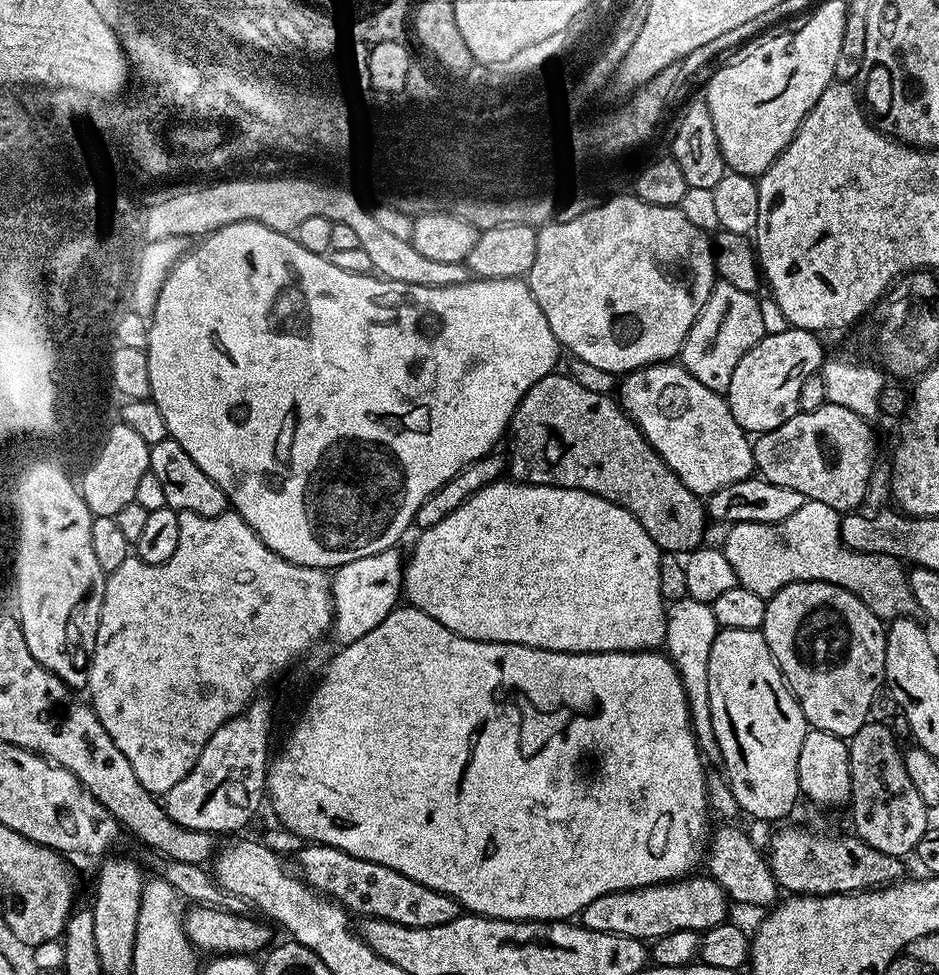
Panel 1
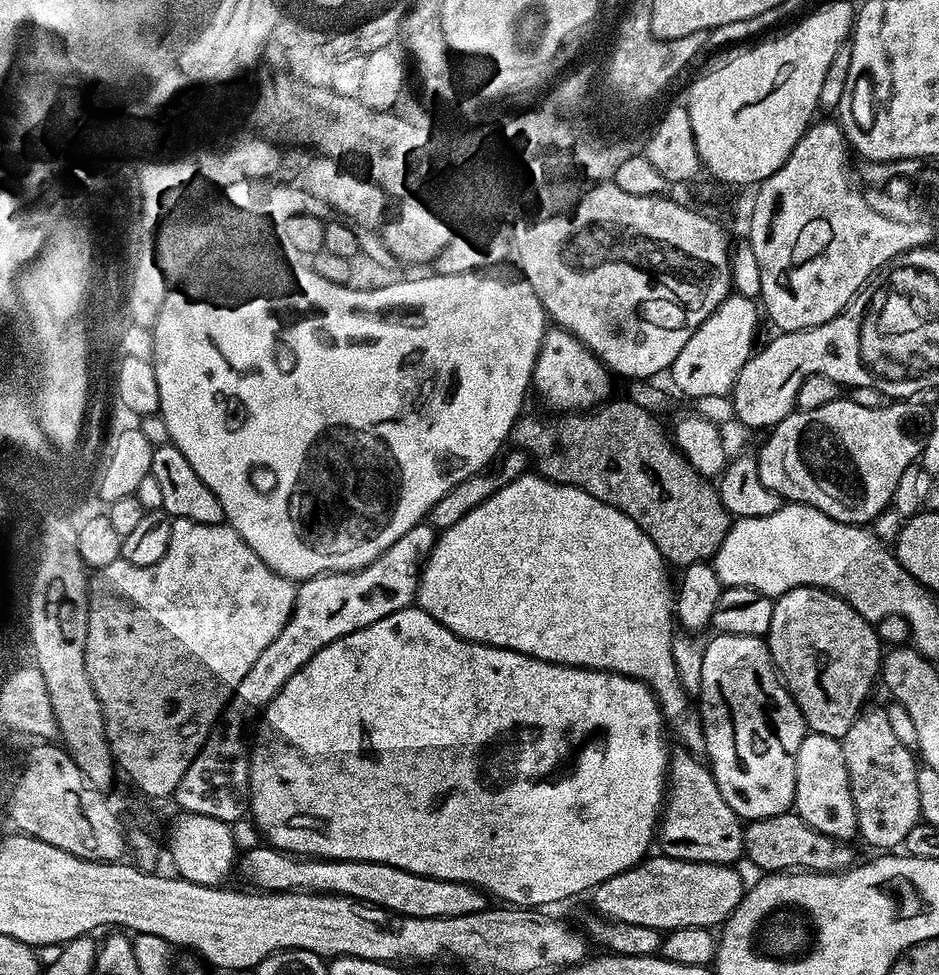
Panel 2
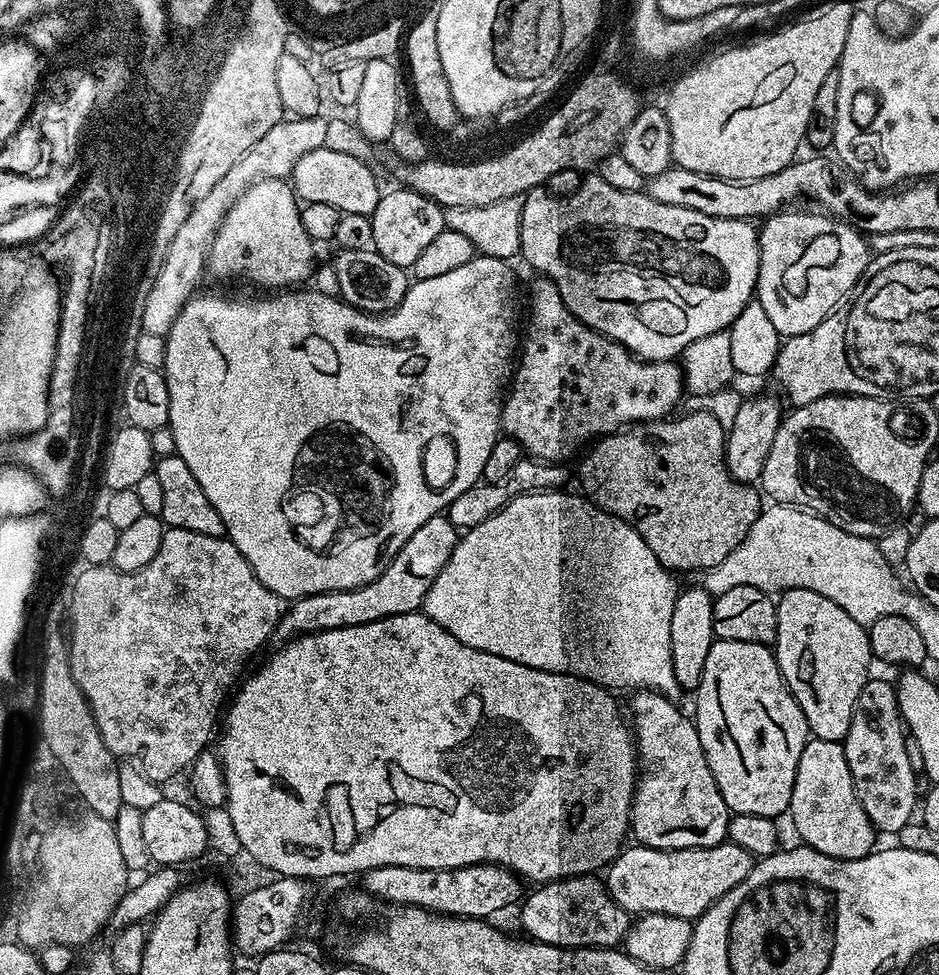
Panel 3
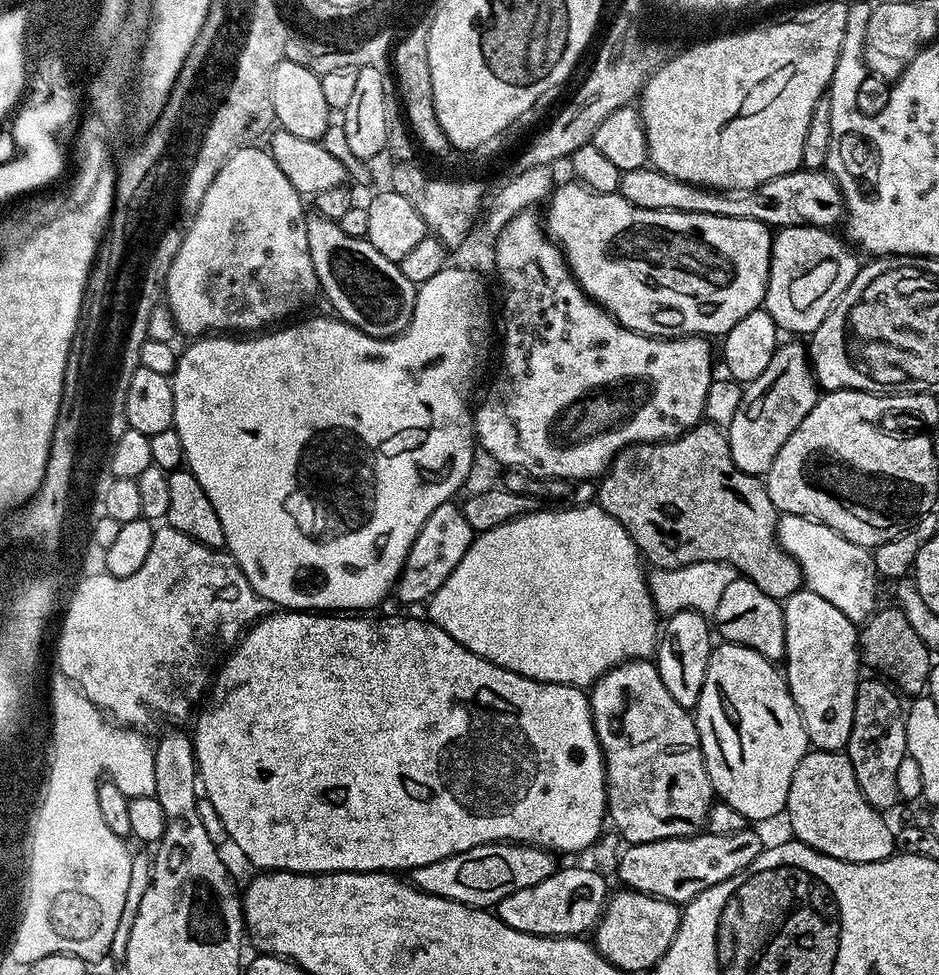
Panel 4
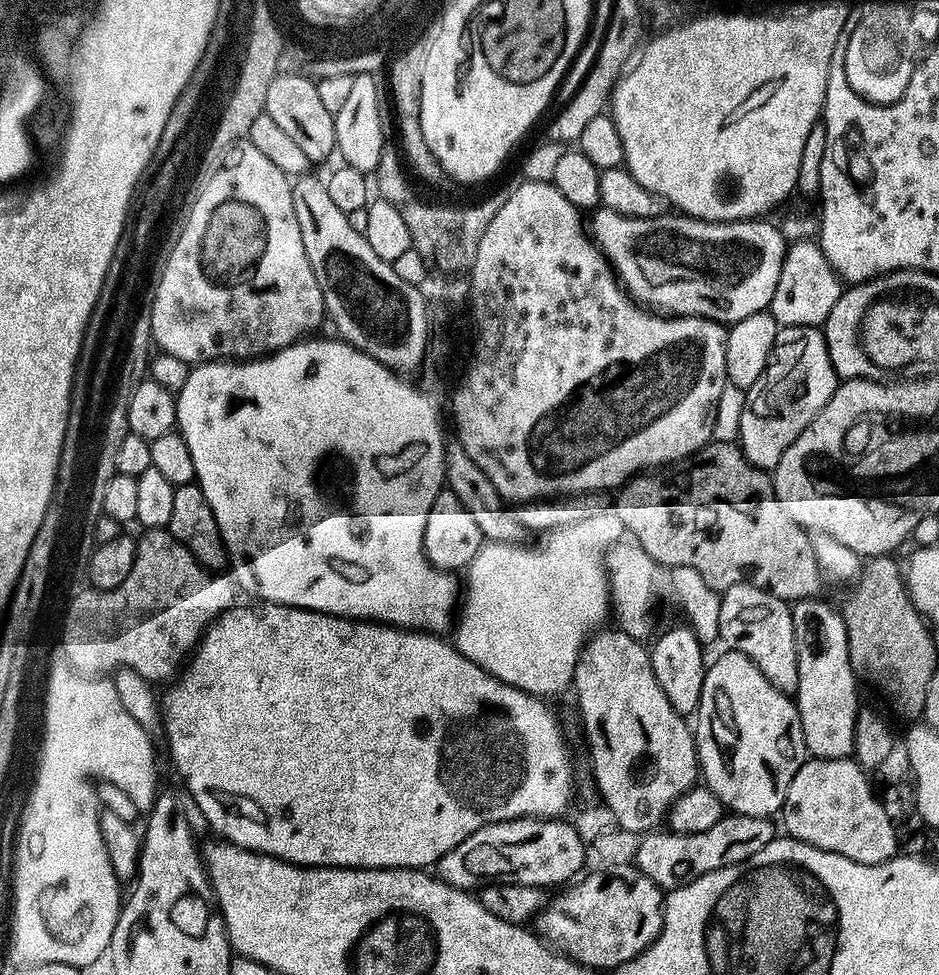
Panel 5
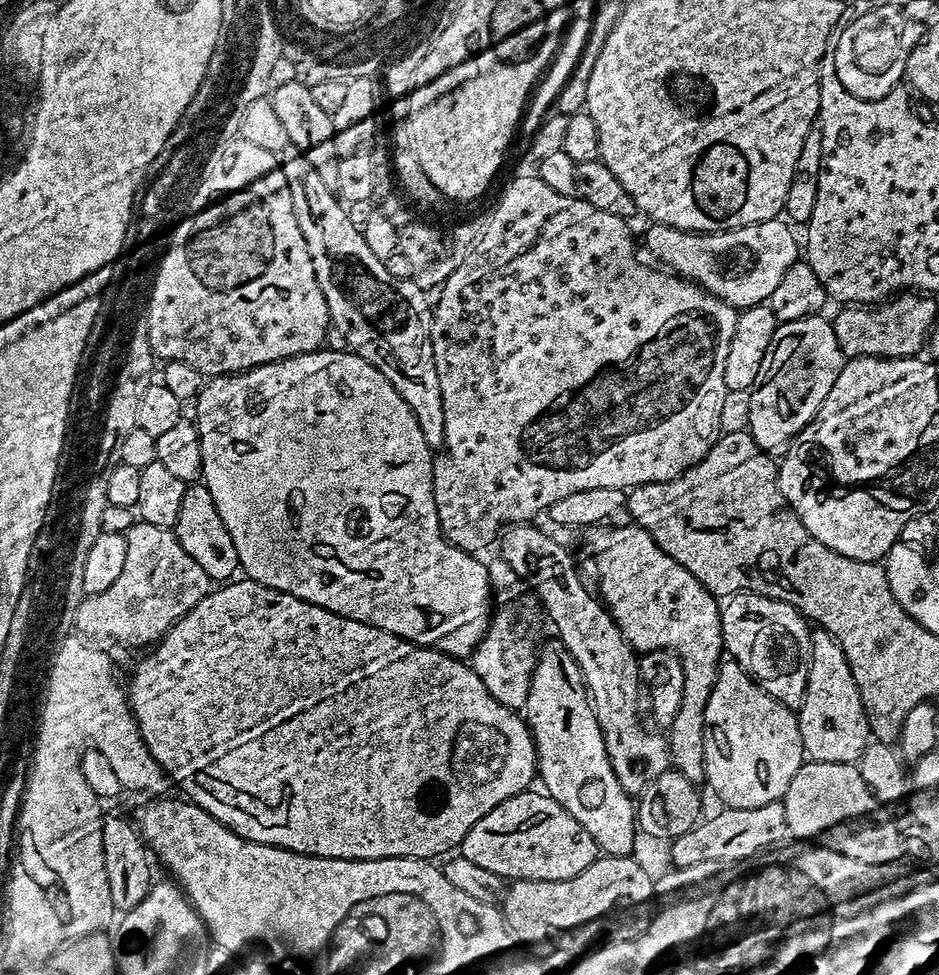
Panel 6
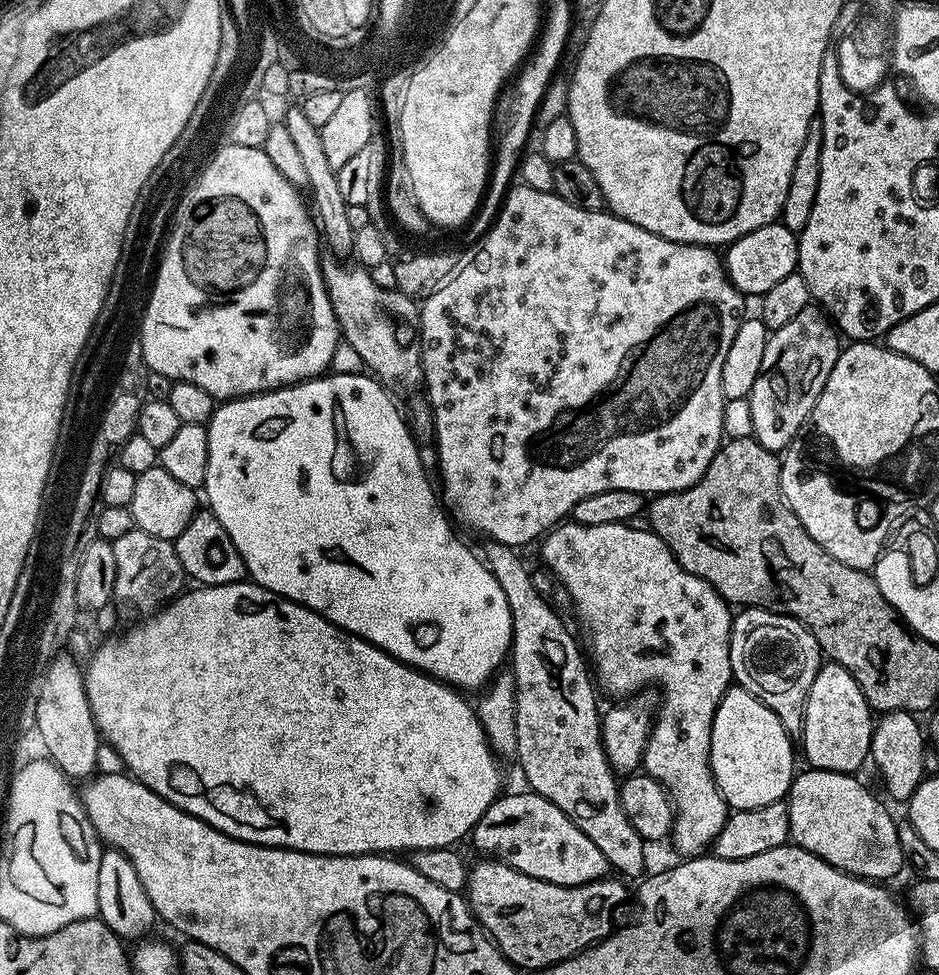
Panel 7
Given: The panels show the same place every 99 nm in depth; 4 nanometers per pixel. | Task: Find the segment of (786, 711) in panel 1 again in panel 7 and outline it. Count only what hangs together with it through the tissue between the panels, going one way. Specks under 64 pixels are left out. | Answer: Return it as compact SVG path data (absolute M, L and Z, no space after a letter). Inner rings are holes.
M739 686L724 691L710 730L710 764L718 790L735 811L754 810L757 804L787 797L790 781L798 771L788 740L790 733L757 696Z

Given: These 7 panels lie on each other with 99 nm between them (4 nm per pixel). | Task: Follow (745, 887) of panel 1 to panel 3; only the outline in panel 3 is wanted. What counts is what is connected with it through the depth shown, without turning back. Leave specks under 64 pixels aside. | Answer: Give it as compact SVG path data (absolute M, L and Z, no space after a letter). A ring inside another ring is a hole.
M636 690L632 696L632 720L630 716L630 728L634 733L634 743L636 745L636 759L638 761L638 775L636 777L636 792L632 796L632 815L630 817L630 836L637 845L645 848L661 848L662 850L686 850L687 848L705 848L706 846L718 846L725 843L728 838L728 818L730 809L726 806L724 796L718 790L718 782L706 762L706 754L702 750L700 741L700 731L696 729L695 723L688 720L680 713L680 704L674 700L668 700L662 694L649 692L647 690Z

